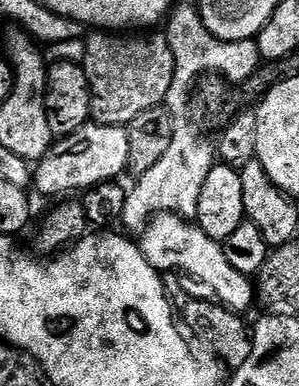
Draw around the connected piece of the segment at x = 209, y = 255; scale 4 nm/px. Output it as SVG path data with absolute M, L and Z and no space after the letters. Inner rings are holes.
M156 213L148 221L145 237L155 251L153 264L157 271L181 271L196 279L195 283L187 287L192 298L212 300L233 313L247 310L253 299L255 301L255 289L250 278L229 265L222 244L207 237L196 224L173 213Z

